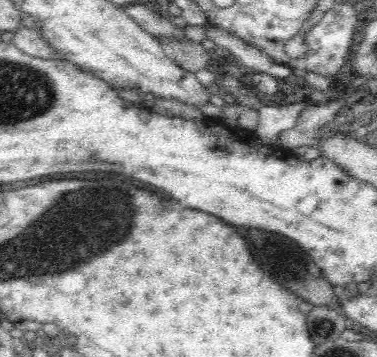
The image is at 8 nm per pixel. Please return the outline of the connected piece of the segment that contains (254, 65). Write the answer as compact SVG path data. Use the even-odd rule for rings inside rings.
M206 24L204 28L206 28L204 34L206 34L207 39L214 41L218 47L224 47L232 55L235 55L243 70L262 72L280 81L291 74L289 66L272 60L272 58L269 58L268 55L262 53L258 48L254 48L254 45L248 44L236 38L236 36L232 36L227 31L210 24Z

